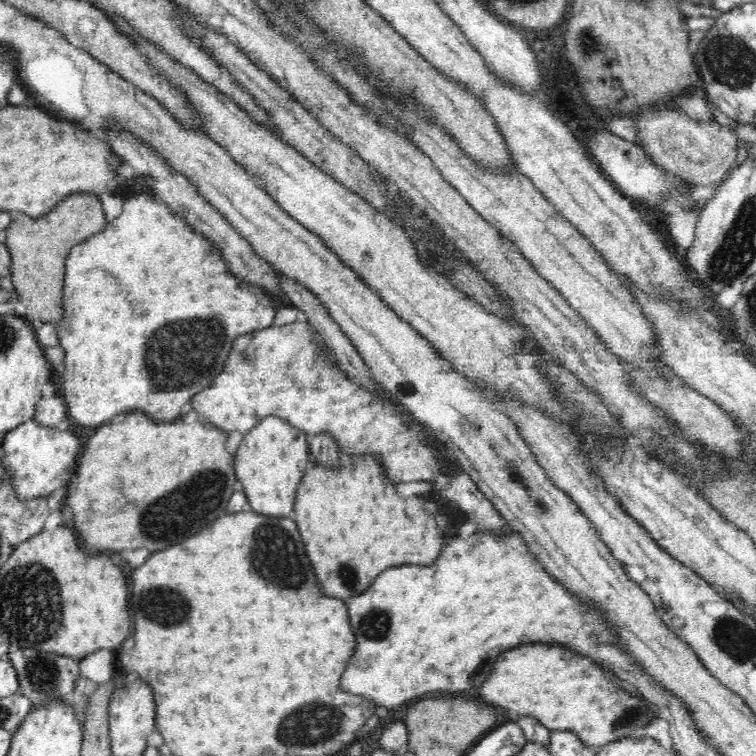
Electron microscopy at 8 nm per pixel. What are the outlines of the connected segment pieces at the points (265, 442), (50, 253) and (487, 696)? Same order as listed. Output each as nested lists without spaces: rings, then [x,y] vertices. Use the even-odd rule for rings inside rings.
[[[268,415],[243,435],[235,456],[234,470],[238,480],[244,484],[240,489],[248,495],[250,510],[273,517],[288,517],[294,515],[296,492],[310,465],[333,465],[340,456],[338,439],[332,433],[309,436],[288,419]]]
[[[70,194],[64,198],[52,212],[40,217],[32,217],[26,213],[11,211],[11,222],[6,229],[6,245],[12,254],[11,277],[20,300],[25,304],[27,314],[34,320],[41,320],[44,324],[60,324],[64,319],[64,272],[66,272],[66,260],[70,256],[70,250],[88,240],[88,238],[98,234],[108,226],[106,211],[102,207],[99,197],[90,194]]]
[[[524,643],[504,652],[495,664],[496,670],[482,686],[482,700],[506,712],[516,712],[519,717],[534,715],[551,731],[576,731],[586,745],[594,748],[623,739],[638,739],[643,736],[644,728],[658,718],[658,707],[638,695],[635,688],[588,655],[562,643]]]

